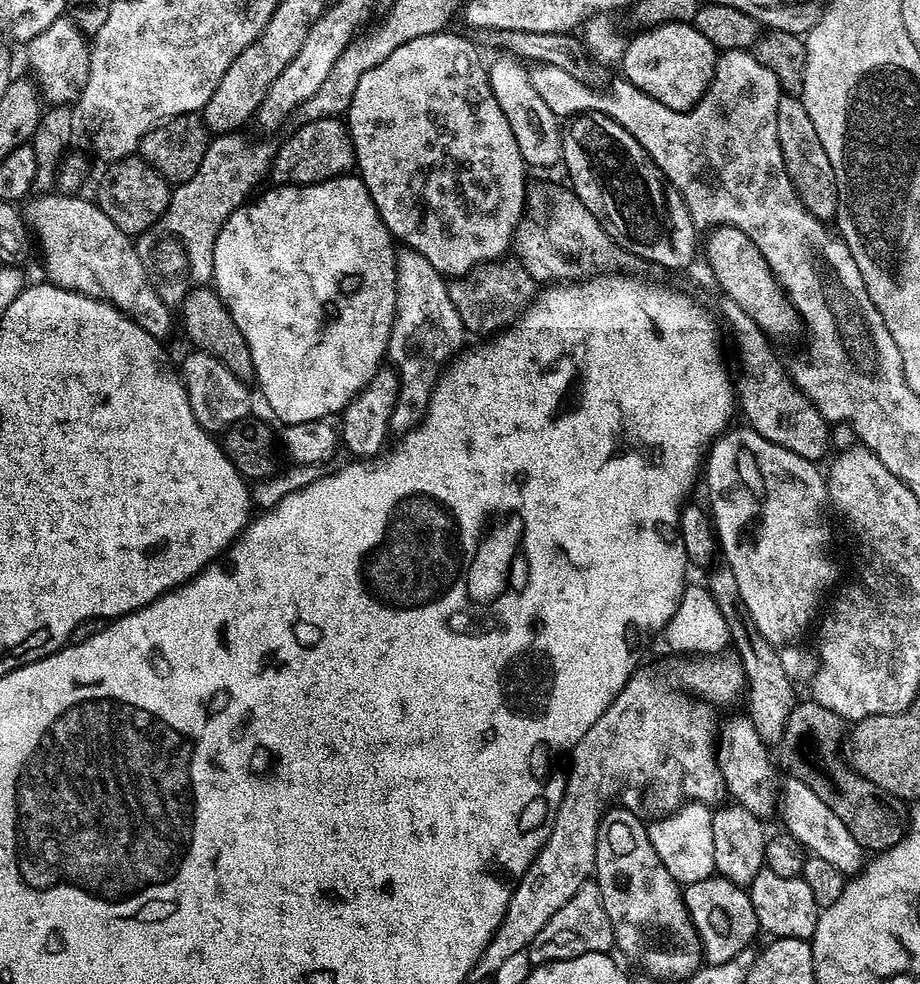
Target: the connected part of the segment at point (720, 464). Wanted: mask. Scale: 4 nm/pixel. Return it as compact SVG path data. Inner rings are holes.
M725 431L713 440L706 453L708 492L712 495L710 520L719 551L722 556L724 552L724 560L732 571L730 580L736 585L736 594L746 616L748 611L762 639L772 644L788 644L807 630L824 591L837 583L836 564L828 553L832 528L828 525L829 513L826 511L826 480L813 461L770 442L756 431L732 431Z

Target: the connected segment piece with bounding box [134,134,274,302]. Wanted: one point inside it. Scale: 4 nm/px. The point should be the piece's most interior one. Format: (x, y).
(178, 251)

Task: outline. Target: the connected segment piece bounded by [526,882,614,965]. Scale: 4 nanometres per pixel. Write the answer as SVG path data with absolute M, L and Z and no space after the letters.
M587 882L573 892L570 902L566 902L566 906L562 906L562 910L558 910L558 914L554 914L546 926L542 926L542 930L538 930L534 942L528 945L526 951L531 963L538 965L582 954L611 953L613 948L612 927L610 918L606 918L606 909L602 906L602 894L595 882Z

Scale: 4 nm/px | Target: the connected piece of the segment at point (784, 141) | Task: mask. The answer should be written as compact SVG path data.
M785 95L780 97L778 102L778 144L782 146L786 174L790 174L798 198L804 203L806 210L821 222L831 221L836 215L834 166L830 166L830 158L826 158L826 150L822 150L818 130L814 130L814 121L810 119L810 113L806 111L801 97Z

